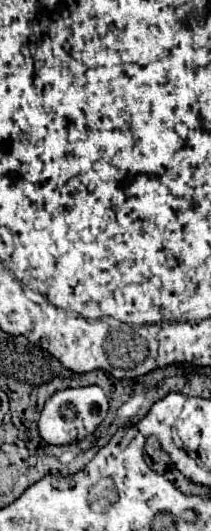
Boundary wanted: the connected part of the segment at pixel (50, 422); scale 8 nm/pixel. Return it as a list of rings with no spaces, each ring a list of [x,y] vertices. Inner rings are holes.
[[[98,385],[64,389],[52,395],[52,399],[48,399],[48,403],[44,405],[40,423],[38,423],[40,435],[50,445],[70,445],[70,443],[82,441],[84,437],[92,435],[96,427],[104,421],[106,413],[108,413],[108,399]]]

